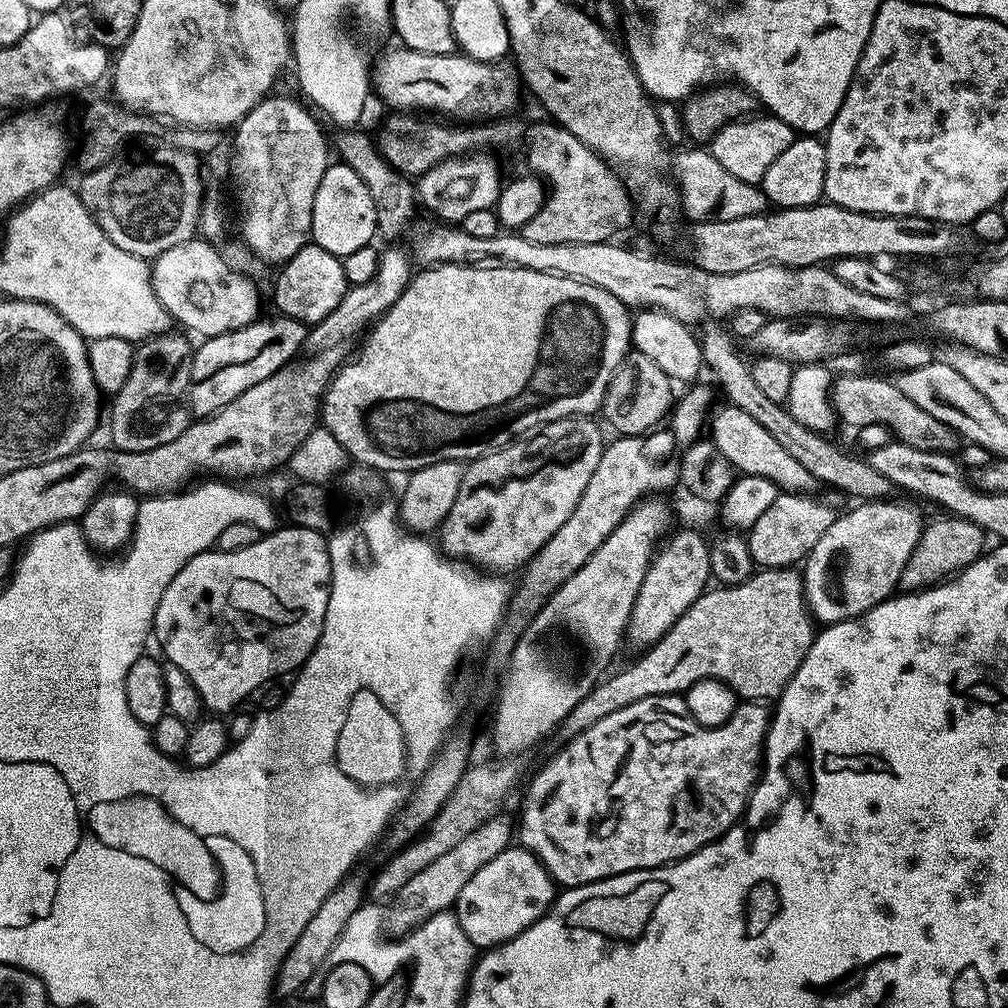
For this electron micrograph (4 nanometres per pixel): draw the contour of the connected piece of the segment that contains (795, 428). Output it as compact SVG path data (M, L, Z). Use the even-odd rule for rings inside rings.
M708 322L703 325L704 336L699 337L700 349L702 350L702 358L704 359L704 368L712 371L716 375L721 386L724 387L727 403L736 404L742 410L746 410L746 414L750 414L750 418L755 418L761 426L766 426L766 430L770 430L770 434L774 434L774 438L778 438L778 442L785 450L790 450L790 454L802 466L806 466L806 470L810 470L810 474L815 481L829 484L832 488L837 488L840 492L845 492L848 496L857 496L857 501L866 500L887 500L893 495L894 485L890 478L886 478L886 474L880 474L874 466L870 466L870 462L866 458L860 460L856 456L851 456L844 448L839 448L834 441L825 433L815 432L806 426L802 426L802 422L798 422L789 414L784 404L773 402L763 390L758 387L758 382L754 382L754 374L752 373L752 365L742 353L736 349L738 344L737 337L732 334L727 327L724 328L720 322Z

